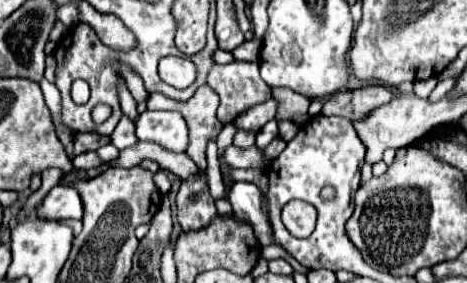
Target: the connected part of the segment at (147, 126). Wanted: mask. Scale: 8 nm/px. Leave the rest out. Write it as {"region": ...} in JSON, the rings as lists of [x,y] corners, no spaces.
{"region":[[[145,111],[135,123],[137,137],[141,141],[151,141],[167,151],[185,153],[189,145],[187,123],[177,111]]]}

